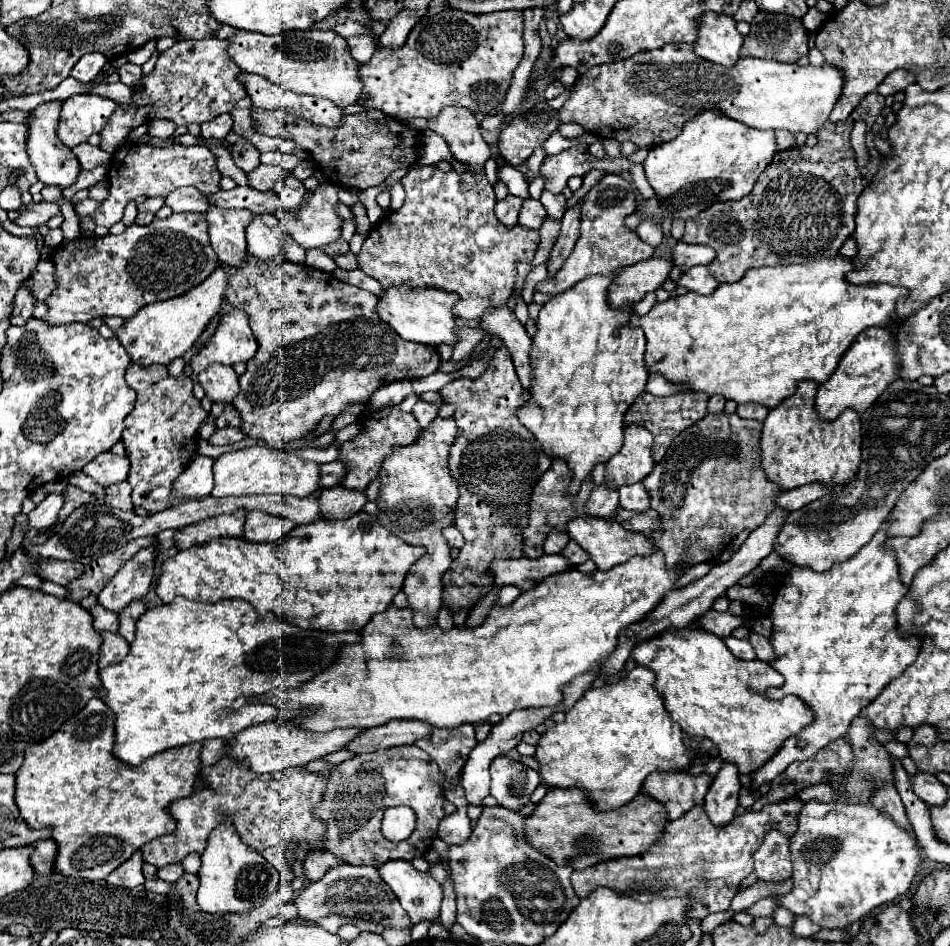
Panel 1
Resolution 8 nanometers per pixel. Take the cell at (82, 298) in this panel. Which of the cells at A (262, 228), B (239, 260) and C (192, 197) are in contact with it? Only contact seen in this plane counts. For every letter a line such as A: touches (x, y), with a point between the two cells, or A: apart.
A: apart
B: touches (209, 238)
C: touches (189, 211)

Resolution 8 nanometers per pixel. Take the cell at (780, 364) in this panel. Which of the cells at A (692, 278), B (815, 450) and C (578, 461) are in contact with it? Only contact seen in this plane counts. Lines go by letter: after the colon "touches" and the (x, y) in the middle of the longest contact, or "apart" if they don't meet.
A: touches (705, 294)
B: touches (795, 390)
C: touches (645, 341)

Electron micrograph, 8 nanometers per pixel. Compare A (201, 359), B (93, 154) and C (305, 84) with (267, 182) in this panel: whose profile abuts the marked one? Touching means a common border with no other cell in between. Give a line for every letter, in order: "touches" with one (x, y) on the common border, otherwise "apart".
A: apart
B: apart
C: apart

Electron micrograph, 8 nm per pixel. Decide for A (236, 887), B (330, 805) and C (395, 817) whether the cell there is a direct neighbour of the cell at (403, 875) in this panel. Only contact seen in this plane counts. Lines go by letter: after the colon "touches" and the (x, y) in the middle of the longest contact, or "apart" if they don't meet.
A: apart
B: touches (394, 859)
C: apart

